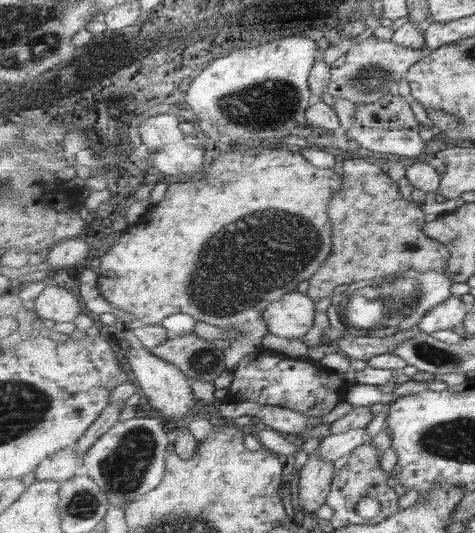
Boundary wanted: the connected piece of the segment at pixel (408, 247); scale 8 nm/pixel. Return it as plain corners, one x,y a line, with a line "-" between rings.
354,158
344,161
342,165
342,176
346,176
344,190
338,192
329,206
331,221
334,222
335,245
327,261
322,265
318,273
314,273
309,281
308,297
314,301
322,298
332,298
332,293
338,286
360,283
363,281
374,281
375,279
386,278
394,273
406,273
415,269
420,273
436,271
446,273
446,266
449,264
451,252
449,248
439,240
430,238
424,231
426,213
421,205
416,206
413,201
408,201
402,196
398,181
394,181
387,173
382,171
380,166
373,164
368,158

